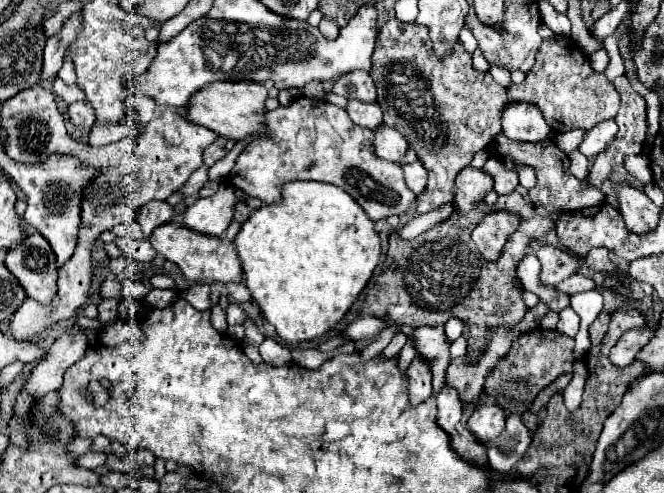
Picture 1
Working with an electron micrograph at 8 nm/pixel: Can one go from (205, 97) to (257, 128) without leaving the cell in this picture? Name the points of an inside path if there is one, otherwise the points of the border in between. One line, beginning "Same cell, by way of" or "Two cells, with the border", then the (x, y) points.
Same cell, by way of (254, 127)

